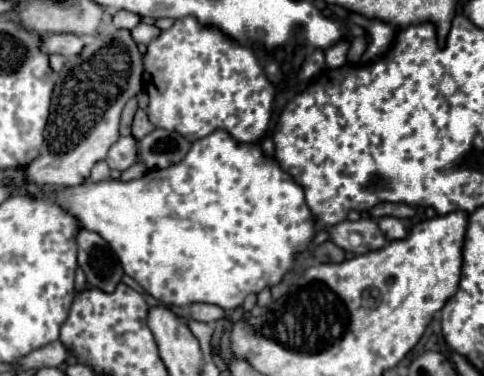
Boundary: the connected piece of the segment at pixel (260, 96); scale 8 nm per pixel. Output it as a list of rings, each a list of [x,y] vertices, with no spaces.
[[[183,17],[157,39],[147,45],[143,55],[143,89],[149,95],[147,115],[155,127],[175,131],[187,139],[207,137],[215,129],[225,129],[243,143],[257,143],[267,131],[271,119],[271,103],[275,95],[273,83],[267,79],[259,57],[253,49],[243,47],[217,29],[203,27],[195,17]]]

